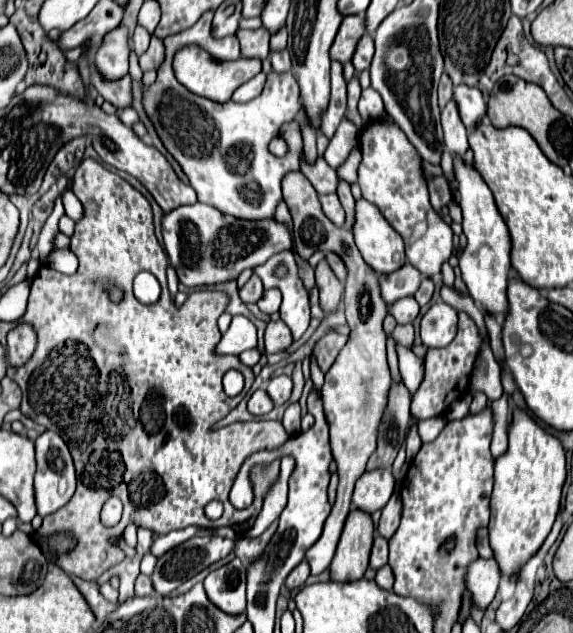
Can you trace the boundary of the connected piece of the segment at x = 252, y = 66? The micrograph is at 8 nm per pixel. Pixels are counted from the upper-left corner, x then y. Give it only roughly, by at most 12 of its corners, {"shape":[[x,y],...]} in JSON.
{"shape":[[192,45],[186,89],[226,103],[256,73],[258,59],[216,61]]}

